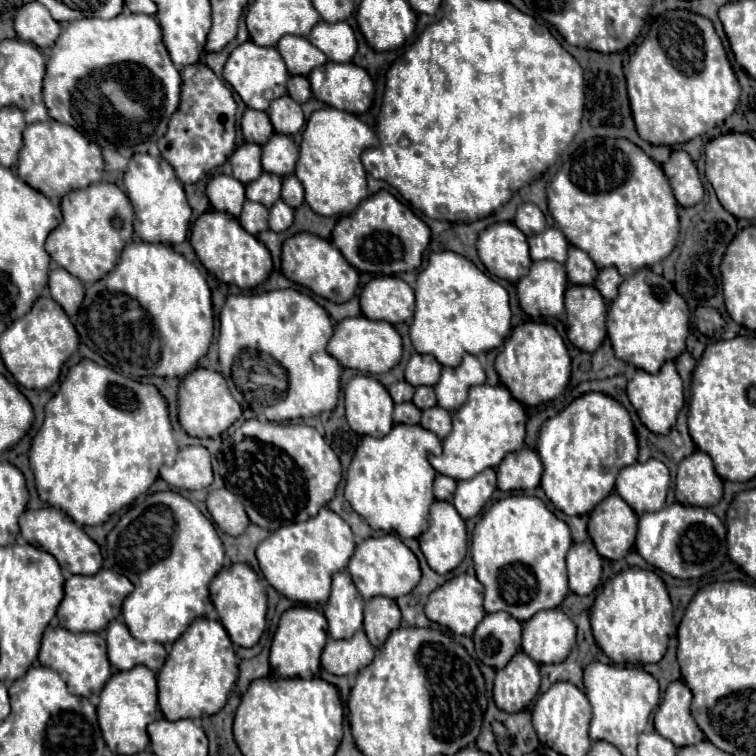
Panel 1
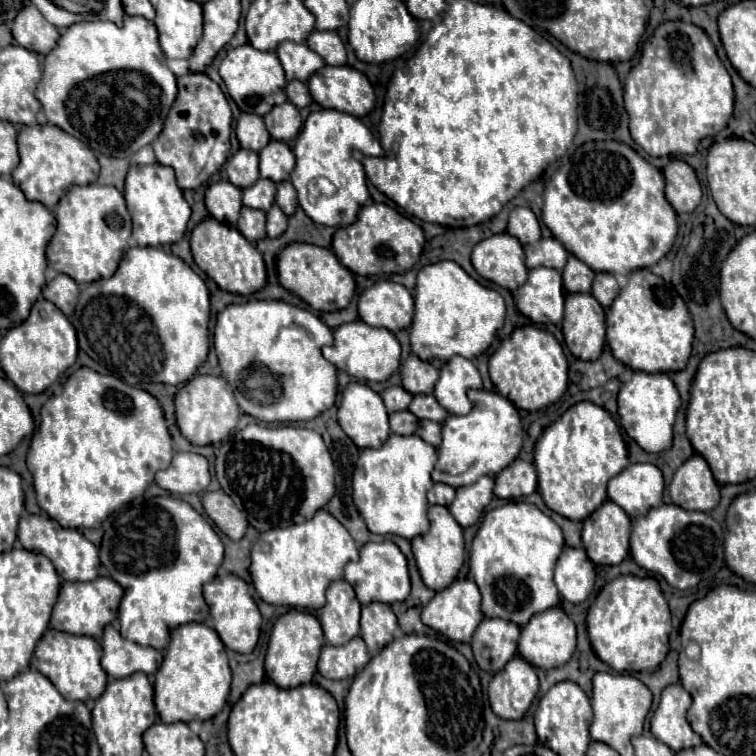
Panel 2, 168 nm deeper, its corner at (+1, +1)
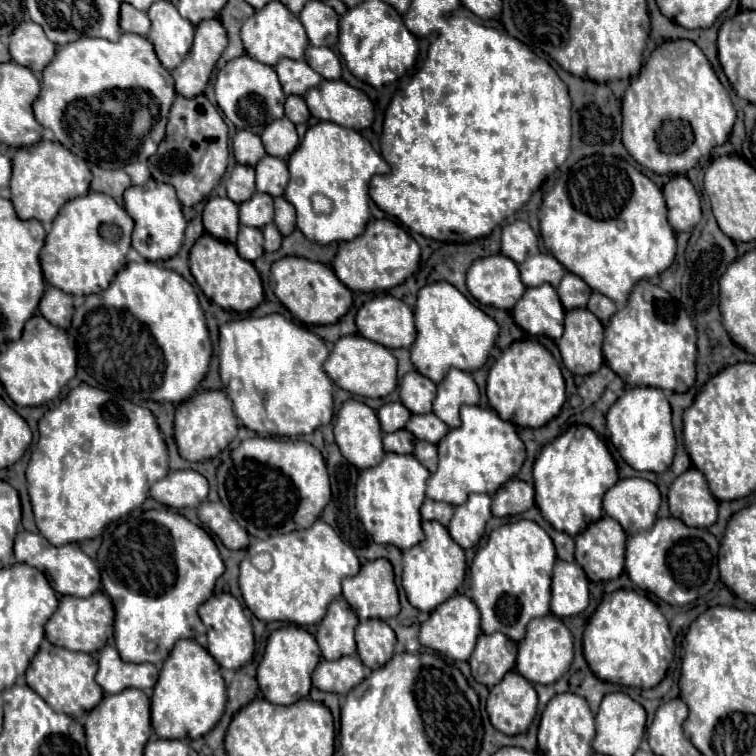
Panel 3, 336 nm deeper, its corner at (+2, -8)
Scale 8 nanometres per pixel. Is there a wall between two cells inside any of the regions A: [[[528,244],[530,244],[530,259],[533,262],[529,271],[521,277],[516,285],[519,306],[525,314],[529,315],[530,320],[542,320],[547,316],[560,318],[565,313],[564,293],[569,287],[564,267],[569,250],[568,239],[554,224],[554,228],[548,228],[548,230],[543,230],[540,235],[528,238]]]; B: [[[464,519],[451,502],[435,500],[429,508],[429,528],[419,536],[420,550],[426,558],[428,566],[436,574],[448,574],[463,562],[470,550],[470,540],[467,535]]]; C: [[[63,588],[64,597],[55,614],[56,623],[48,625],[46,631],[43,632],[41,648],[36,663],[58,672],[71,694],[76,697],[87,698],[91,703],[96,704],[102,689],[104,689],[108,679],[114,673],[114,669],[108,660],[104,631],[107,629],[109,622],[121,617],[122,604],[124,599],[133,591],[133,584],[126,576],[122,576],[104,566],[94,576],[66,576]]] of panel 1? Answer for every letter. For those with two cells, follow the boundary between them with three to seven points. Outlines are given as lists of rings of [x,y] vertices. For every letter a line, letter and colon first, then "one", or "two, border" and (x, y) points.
A: two, border (533, 261), (549, 258), (563, 263)
B: one
C: two, border (55, 623), (74, 632), (93, 631), (103, 634)

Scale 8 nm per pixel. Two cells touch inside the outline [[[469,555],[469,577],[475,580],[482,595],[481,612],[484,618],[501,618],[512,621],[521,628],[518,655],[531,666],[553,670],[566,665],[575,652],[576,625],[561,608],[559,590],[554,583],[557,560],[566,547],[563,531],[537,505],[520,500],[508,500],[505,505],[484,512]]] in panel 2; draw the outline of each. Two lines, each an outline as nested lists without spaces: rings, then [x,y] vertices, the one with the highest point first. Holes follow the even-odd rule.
[[[508,500],[505,505],[484,512],[469,555],[469,577],[475,580],[482,595],[481,612],[484,618],[501,618],[512,621],[523,628],[532,615],[560,606],[559,590],[554,583],[557,560],[566,547],[563,531],[537,505],[520,500]]]
[[[561,606],[550,607],[546,611],[532,615],[530,621],[521,628],[518,640],[518,655],[531,666],[543,670],[553,670],[566,665],[575,652],[576,625]]]

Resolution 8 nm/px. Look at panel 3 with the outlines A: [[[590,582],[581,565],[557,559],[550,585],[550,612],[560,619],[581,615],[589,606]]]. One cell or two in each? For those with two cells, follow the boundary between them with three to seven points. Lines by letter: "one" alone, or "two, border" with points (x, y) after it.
A: one

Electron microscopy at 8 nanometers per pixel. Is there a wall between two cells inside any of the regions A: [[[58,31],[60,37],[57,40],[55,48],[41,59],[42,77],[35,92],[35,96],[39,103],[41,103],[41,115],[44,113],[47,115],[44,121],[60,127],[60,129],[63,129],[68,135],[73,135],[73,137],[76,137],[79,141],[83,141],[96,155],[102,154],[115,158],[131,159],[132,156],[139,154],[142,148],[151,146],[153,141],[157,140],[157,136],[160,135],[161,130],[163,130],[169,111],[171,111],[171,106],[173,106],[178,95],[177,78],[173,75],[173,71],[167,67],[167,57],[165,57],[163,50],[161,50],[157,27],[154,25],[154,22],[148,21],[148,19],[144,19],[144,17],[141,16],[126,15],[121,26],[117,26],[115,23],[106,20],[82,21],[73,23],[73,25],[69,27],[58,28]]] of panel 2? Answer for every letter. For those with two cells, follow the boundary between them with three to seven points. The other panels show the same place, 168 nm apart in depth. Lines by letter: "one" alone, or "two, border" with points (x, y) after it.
A: one

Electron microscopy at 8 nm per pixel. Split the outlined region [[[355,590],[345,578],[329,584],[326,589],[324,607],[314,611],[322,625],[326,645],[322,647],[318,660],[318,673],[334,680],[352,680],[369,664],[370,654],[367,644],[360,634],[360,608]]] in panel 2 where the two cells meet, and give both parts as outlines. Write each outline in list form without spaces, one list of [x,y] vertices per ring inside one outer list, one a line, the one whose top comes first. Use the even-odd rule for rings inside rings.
[[[345,578],[329,584],[326,589],[324,607],[314,611],[322,625],[326,644],[343,645],[360,634],[360,608],[362,604],[357,599],[355,590]]]
[[[361,636],[343,645],[326,644],[320,651],[318,673],[334,680],[352,680],[369,664],[370,654]]]

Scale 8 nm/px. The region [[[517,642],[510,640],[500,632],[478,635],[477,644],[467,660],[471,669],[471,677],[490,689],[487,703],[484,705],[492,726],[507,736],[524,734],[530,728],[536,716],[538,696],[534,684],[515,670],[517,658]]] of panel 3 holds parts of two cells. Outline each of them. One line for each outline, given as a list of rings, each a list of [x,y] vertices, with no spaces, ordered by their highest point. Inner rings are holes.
[[[500,632],[478,635],[477,644],[467,660],[471,677],[489,689],[494,687],[507,672],[515,669],[517,645]]]
[[[512,669],[490,688],[484,705],[492,726],[507,736],[524,734],[536,716],[538,696],[534,684]]]

